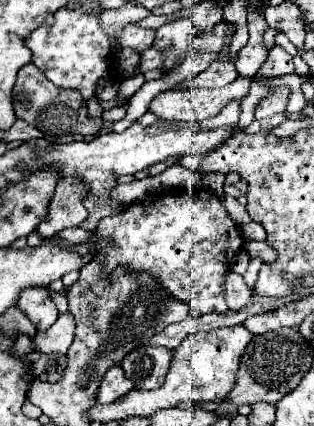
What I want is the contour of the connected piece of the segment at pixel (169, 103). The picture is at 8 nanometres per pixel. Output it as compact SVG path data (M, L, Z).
M238 77L222 89L168 89L158 93L148 111L170 121L204 121L216 117L232 99L244 99L250 77Z

